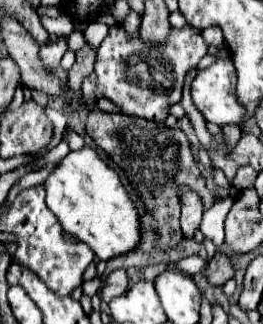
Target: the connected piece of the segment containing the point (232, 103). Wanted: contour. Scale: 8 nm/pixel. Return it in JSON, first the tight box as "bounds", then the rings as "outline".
{"bounds":[192,57,246,127],"outline":[[[230,57],[220,59],[204,71],[198,71],[192,83],[192,99],[208,123],[224,127],[240,125],[244,121],[246,109],[238,105],[236,81],[238,77],[234,73],[234,63]]]}

